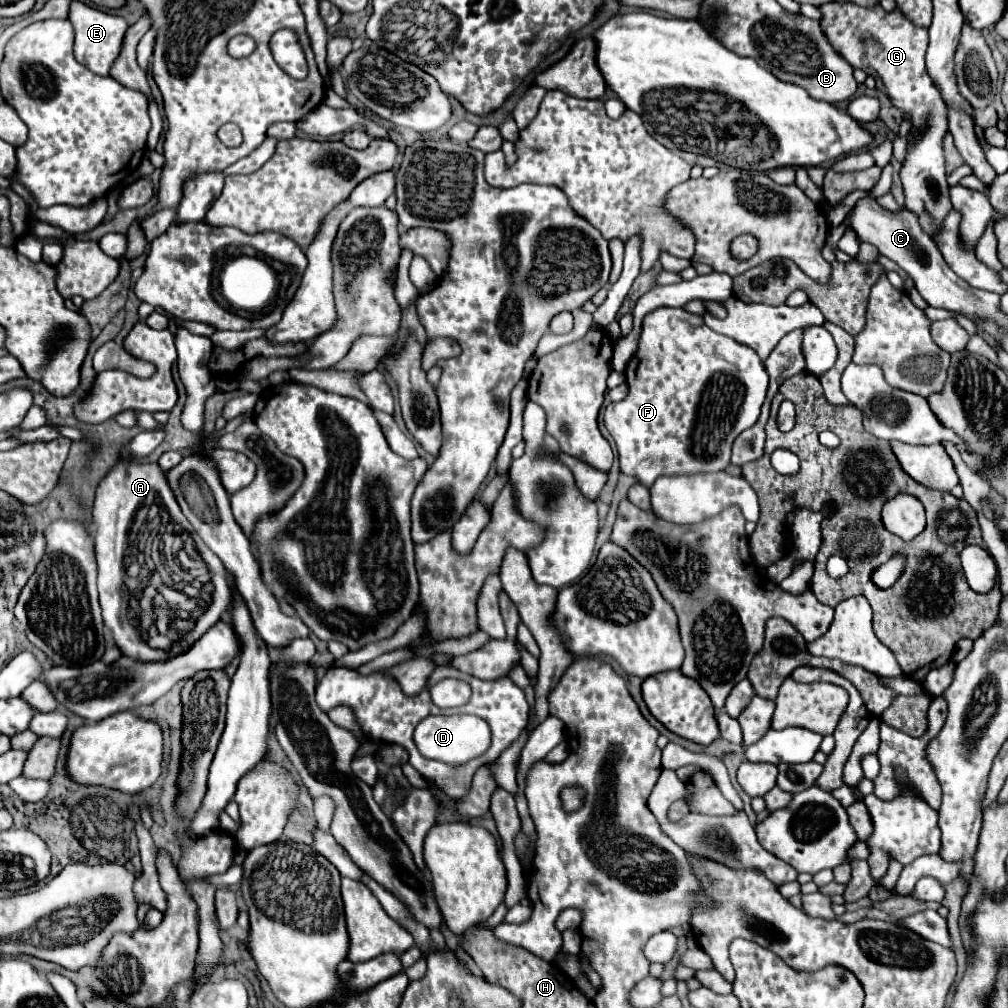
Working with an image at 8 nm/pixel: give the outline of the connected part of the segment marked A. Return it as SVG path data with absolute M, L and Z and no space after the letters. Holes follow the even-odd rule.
M121 459L121 463L117 463L105 475L97 489L93 505L93 525L93 549L99 569L97 587L103 619L123 655L141 657L141 661L159 661L179 655L189 649L207 629L211 629L229 609L231 585L227 581L225 567L221 559L201 541L201 537L189 525L187 517L181 513L169 485L165 483L165 471L157 463L135 463ZM175 565L195 565L195 569L191 569L189 575L189 569L187 573L173 571ZM175 579L199 581L203 585L199 597L211 599L203 615L197 617L193 629L185 631L181 639L179 633L175 635L175 631L169 629L169 625L157 625L153 621L153 601L157 595L175 593L175 597L195 597L193 593L187 595L185 591L177 591ZM145 599L149 599L147 605L143 605ZM141 611L147 613L147 617L141 617Z

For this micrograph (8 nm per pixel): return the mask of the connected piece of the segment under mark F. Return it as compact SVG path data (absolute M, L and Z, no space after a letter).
M659 307L659 309L655 309L655 311L645 315L643 331L641 331L641 337L639 337L639 349L633 355L633 359L627 363L625 379L627 379L627 385L629 385L629 395L623 401L619 401L619 403L607 405L607 409L605 409L605 427L609 431L609 435L613 437L615 445L617 445L621 471L625 475L629 475L629 477L635 477L645 487L651 487L655 483L655 479L661 477L661 475L693 475L693 473L717 473L717 471L723 471L729 465L729 461L731 461L731 445L733 445L735 437L743 429L749 429L751 425L755 425L755 421L759 419L761 405L763 405L763 399L765 399L765 393L767 393L767 385L769 385L765 363L759 359L759 355L753 349L749 349L747 345L741 345L741 343L737 343L737 341L733 341L733 339L729 339L725 335L719 335L719 333L711 331L703 323L703 317L687 313L681 307Z

